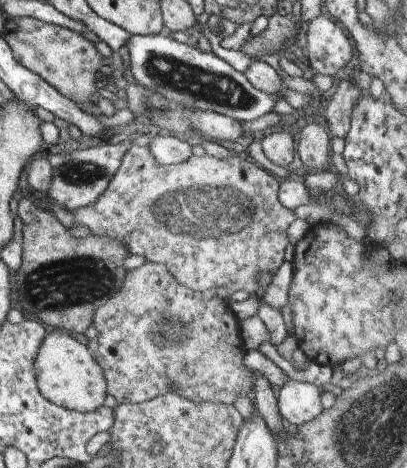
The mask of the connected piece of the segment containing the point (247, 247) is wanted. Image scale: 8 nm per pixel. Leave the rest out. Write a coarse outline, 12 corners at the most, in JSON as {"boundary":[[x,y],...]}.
{"boundary":[[132,145],[94,204],[34,198],[189,290],[258,295],[295,219],[245,153]]}

